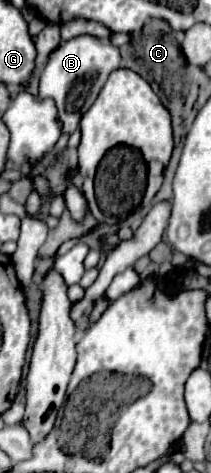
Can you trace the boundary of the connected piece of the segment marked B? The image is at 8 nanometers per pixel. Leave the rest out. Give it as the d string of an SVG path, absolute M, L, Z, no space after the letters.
M83 34L75 36L67 42L61 42L51 54L39 78L39 98L51 98L59 110L59 122L63 126L63 134L71 134L81 116L91 108L97 100L107 76L121 66L121 56L117 46L107 40L99 40L95 36Z

